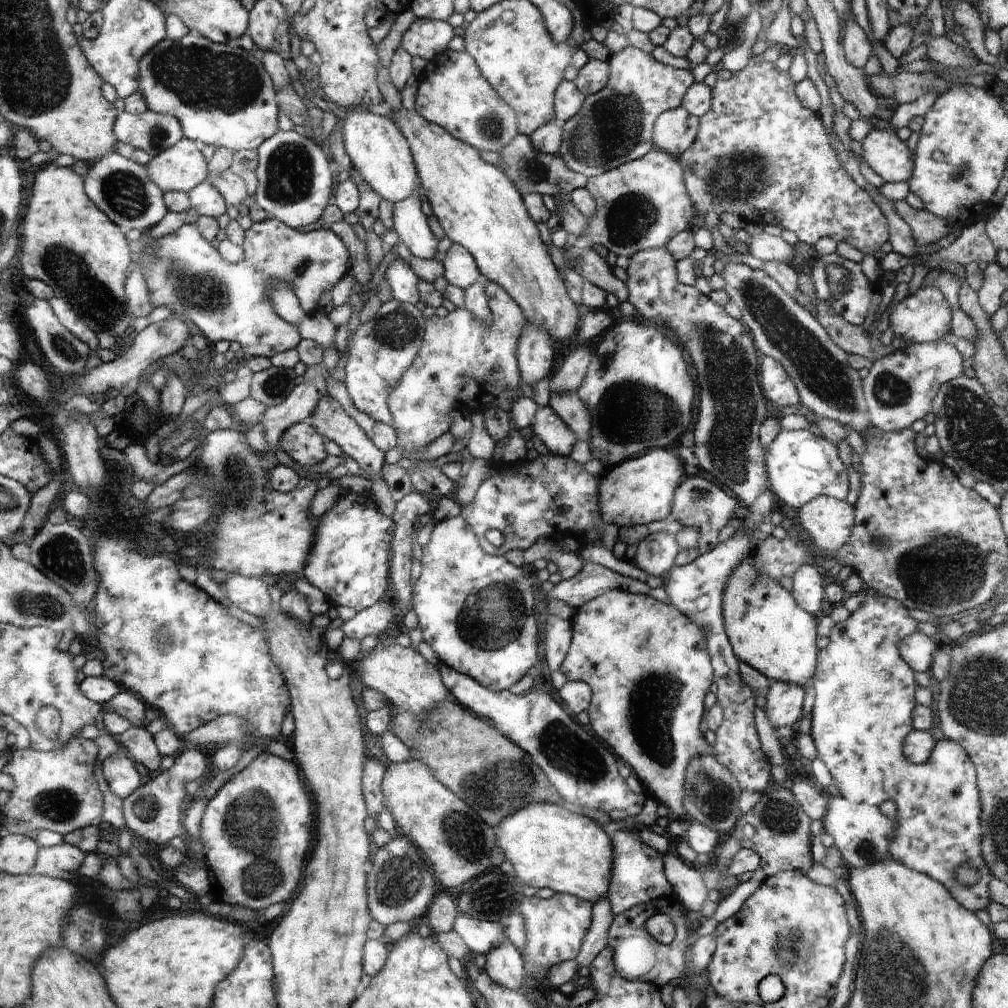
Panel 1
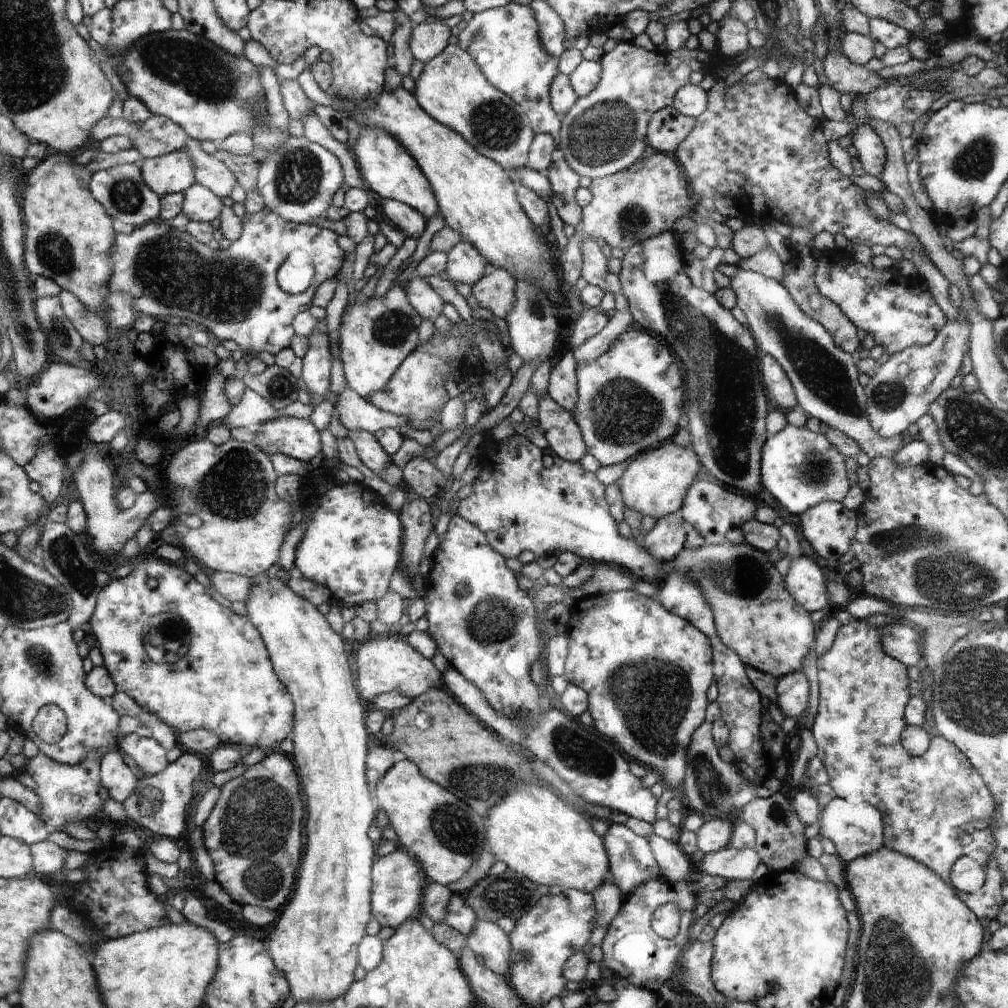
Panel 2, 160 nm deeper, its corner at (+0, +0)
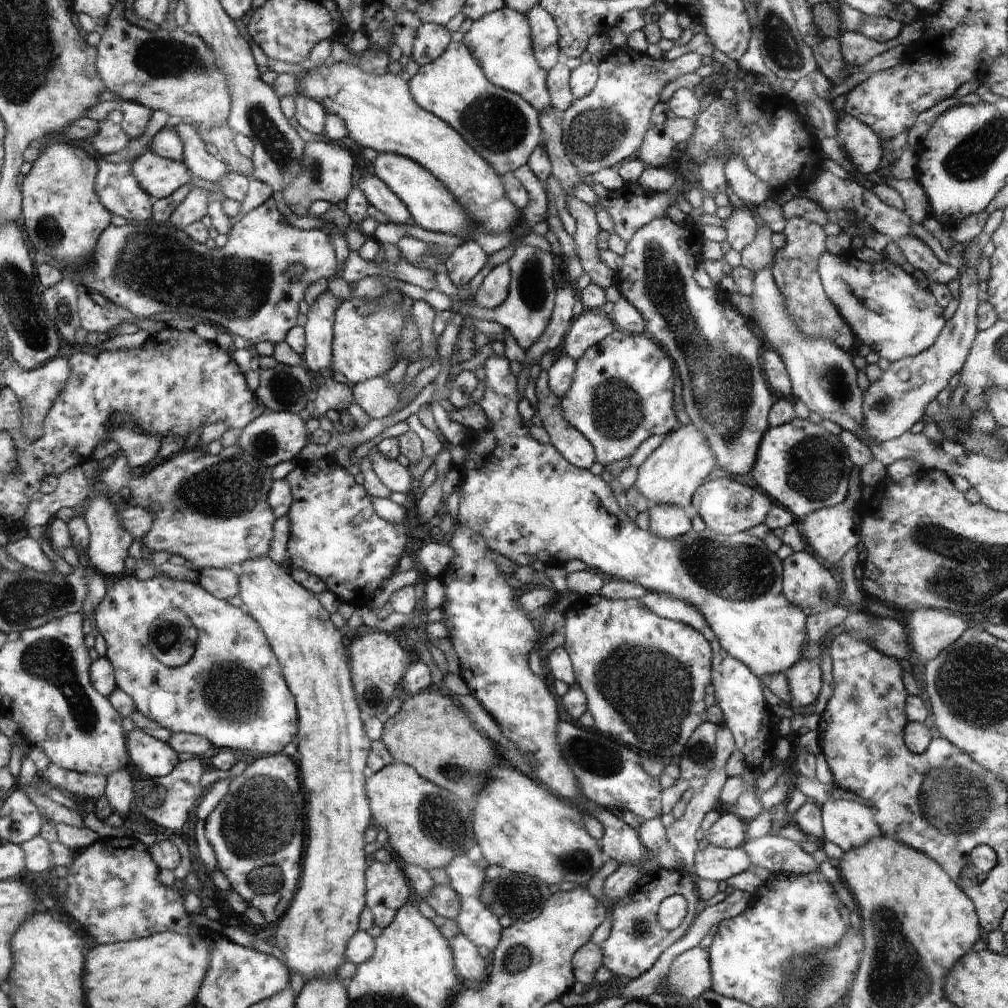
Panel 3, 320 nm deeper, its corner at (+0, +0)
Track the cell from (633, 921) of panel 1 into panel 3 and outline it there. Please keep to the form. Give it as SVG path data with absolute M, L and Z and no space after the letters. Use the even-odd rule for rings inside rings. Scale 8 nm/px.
M660 867L653 873L645 873L637 880L632 890L614 904L612 910L612 928L610 935L603 943L603 964L614 975L622 975L629 979L637 979L641 974L648 973L660 960L660 956L670 944L674 944L680 936L686 934L702 906L697 892L695 877L686 871L668 870ZM670 895L682 895L687 900L687 913L682 924L674 930L667 931L660 926L657 912L662 900Z

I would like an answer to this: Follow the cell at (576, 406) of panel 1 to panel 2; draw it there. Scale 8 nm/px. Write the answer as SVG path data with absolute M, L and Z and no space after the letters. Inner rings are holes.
M572 352L563 355L558 364L551 368L546 391L554 402L573 414L580 396L580 387L578 387L577 362Z

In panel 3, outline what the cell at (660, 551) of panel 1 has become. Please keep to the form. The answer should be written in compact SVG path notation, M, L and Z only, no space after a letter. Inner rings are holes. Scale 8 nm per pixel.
M650 504L648 512L650 516L649 530L659 537L673 539L688 533L692 528L690 520L686 518L680 505Z

